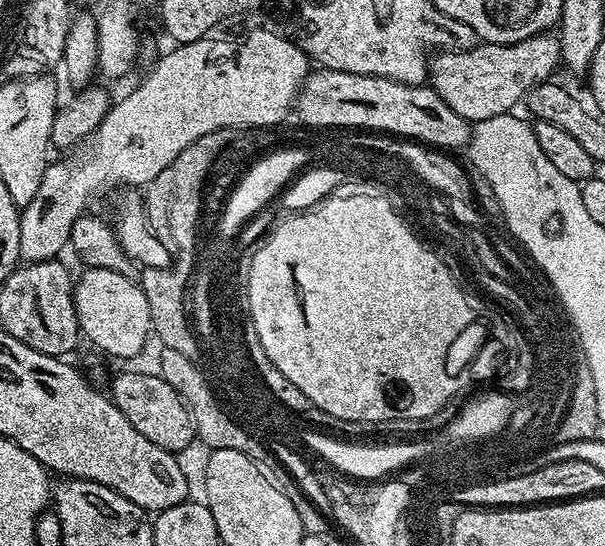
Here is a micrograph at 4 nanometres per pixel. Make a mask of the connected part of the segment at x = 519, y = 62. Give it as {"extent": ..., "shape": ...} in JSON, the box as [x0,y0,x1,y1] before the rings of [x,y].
{"extent":[428,32,561,123],"shape":[[[552,32],[536,33],[525,41],[511,43],[510,45],[490,45],[479,43],[474,49],[462,53],[456,51],[441,51],[429,62],[428,84],[465,121],[476,123],[483,119],[491,119],[495,115],[516,110],[516,105],[521,105],[526,100],[529,90],[535,85],[548,82],[553,72],[561,65],[561,42]]]}

